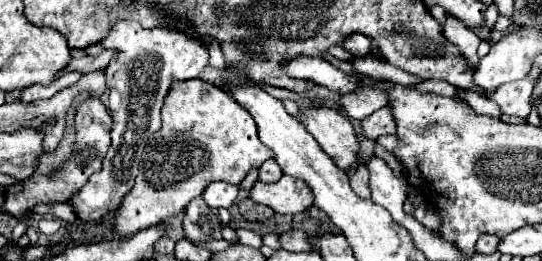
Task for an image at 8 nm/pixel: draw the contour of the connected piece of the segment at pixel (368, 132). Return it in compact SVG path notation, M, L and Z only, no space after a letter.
M389 107L377 109L373 115L369 115L361 121L361 127L363 127L363 131L361 131L363 137L373 139L373 141L381 135L393 135L395 133L395 121L393 121L391 109Z

